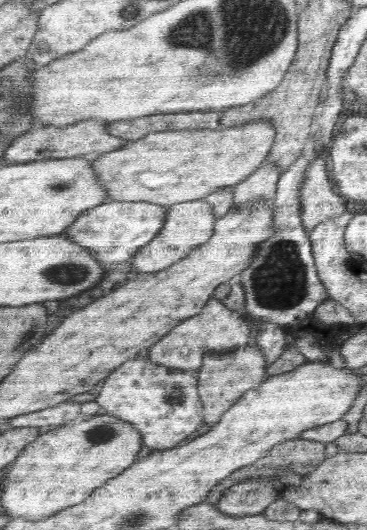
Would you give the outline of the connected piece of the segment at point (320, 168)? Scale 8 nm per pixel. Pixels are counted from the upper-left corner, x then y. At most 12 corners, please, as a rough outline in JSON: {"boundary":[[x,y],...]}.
{"boundary":[[327,153],[310,162],[298,193],[308,233],[344,214],[332,191]]}

